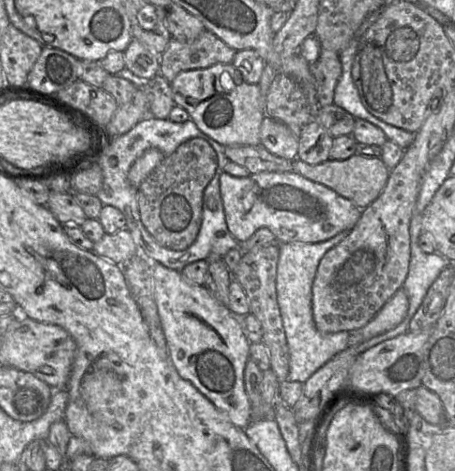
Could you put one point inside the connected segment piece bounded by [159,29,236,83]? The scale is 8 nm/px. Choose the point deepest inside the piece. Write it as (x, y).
(206, 50)

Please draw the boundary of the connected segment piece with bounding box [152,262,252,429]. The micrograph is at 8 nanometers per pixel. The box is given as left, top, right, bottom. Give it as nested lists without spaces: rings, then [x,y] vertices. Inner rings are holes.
[[[152,262],[154,278],[154,300],[157,305],[169,356],[179,375],[195,386],[220,411],[227,414],[238,428],[245,429],[252,421],[251,403],[245,391],[244,370],[250,357],[250,342],[241,318],[235,316],[219,302],[204,285],[185,279],[181,272]]]

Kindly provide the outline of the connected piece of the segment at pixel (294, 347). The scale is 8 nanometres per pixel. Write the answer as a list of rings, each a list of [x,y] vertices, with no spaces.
[[[342,231],[322,242],[288,242],[280,245],[276,274],[276,293],[289,349],[288,381],[304,383],[320,367],[349,346],[351,332],[320,332],[315,325],[312,312],[312,284],[319,262],[325,253],[338,245],[348,233],[349,231]]]

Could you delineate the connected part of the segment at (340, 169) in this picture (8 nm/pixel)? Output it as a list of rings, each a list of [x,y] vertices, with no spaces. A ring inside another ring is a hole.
[[[355,153],[345,160],[328,159],[316,165],[308,164],[299,158],[295,158],[293,159],[293,171],[311,181],[331,188],[363,210],[382,192],[388,180],[390,169],[386,167],[380,157],[364,156]]]

